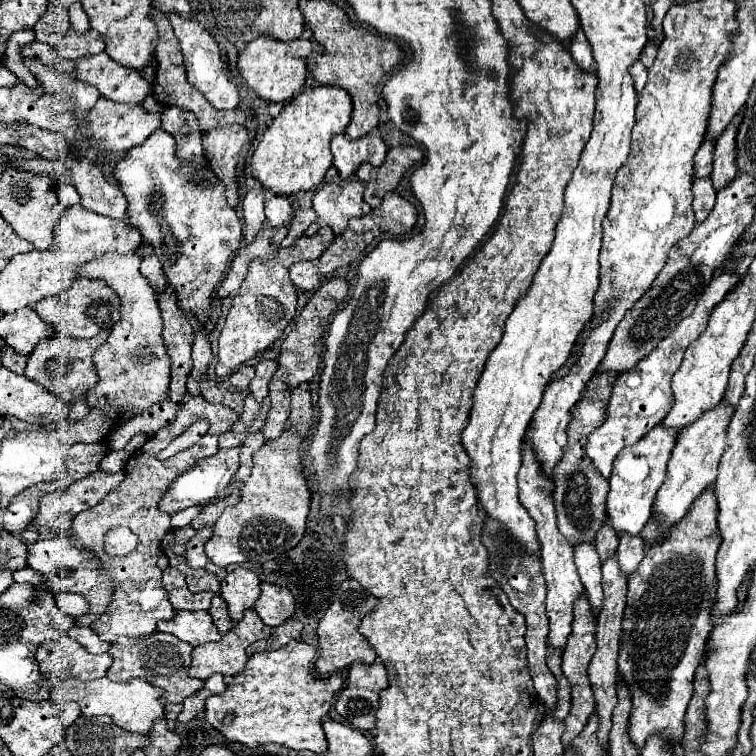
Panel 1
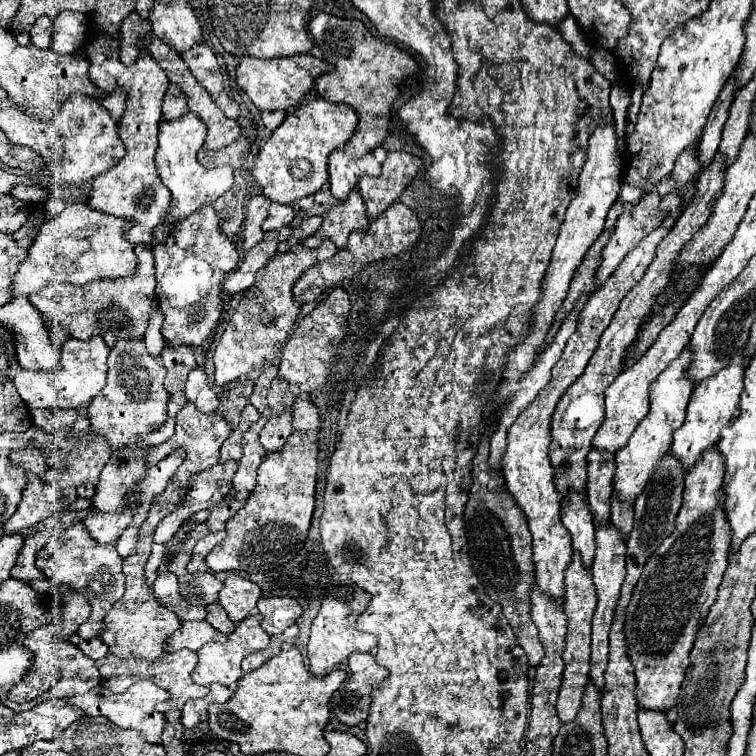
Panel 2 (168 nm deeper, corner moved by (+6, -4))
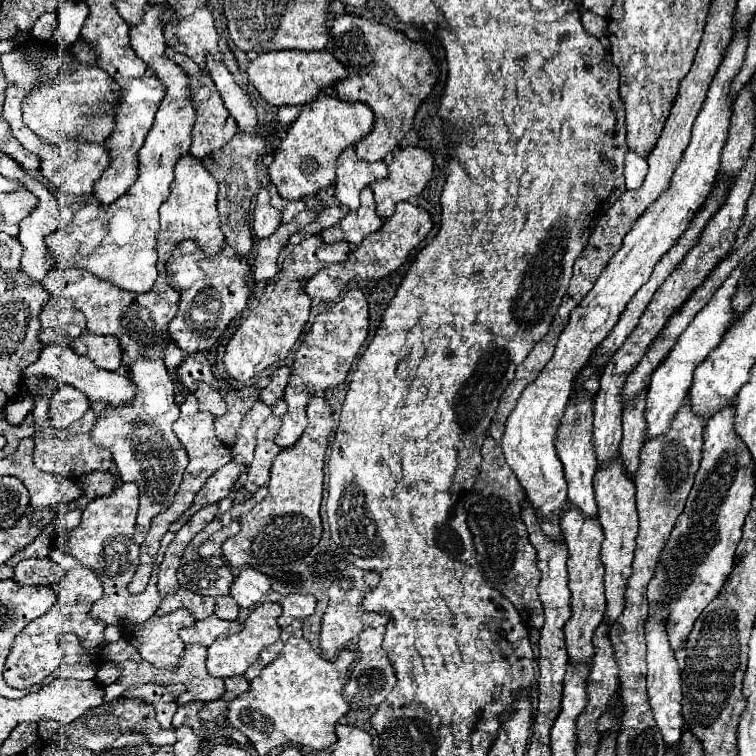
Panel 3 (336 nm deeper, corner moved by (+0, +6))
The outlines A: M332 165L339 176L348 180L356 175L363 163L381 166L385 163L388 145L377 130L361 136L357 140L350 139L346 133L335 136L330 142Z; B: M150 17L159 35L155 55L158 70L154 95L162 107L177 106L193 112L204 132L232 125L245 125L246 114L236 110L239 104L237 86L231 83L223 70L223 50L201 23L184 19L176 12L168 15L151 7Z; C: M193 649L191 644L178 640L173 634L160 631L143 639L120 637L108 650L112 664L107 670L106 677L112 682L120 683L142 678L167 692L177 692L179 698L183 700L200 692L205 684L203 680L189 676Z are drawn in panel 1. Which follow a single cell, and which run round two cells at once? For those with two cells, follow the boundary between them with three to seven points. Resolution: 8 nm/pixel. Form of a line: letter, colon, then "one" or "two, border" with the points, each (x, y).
A: one
B: two, border (168, 15), (167, 19), (180, 47), (186, 79), (218, 109), (235, 109)
C: one

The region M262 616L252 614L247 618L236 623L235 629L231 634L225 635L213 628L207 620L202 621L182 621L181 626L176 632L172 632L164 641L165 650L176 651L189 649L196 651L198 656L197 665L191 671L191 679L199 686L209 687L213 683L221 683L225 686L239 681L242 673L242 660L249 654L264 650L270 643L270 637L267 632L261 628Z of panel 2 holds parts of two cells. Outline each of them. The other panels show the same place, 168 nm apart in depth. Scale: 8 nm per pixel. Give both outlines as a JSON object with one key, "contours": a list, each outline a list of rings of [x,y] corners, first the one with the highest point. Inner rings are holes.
{"contours":[[[[258,612],[249,615],[241,622],[236,623],[235,629],[227,635],[226,641],[204,644],[200,650],[196,651],[198,661],[195,669],[191,671],[193,682],[199,686],[209,687],[213,683],[231,686],[239,681],[243,676],[242,660],[255,651],[264,650],[270,643],[269,634],[260,626],[261,619],[262,616]]],[[[207,620],[182,621],[176,632],[172,632],[164,641],[165,650],[176,651],[189,649],[198,651],[204,644],[226,641],[227,635],[213,628]]]]}

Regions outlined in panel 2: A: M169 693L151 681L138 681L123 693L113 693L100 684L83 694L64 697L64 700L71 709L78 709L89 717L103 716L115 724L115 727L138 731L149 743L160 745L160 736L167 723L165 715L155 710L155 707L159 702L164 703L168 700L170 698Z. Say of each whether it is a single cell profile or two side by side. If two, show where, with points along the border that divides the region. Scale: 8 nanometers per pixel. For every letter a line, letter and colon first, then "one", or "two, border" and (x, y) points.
A: one

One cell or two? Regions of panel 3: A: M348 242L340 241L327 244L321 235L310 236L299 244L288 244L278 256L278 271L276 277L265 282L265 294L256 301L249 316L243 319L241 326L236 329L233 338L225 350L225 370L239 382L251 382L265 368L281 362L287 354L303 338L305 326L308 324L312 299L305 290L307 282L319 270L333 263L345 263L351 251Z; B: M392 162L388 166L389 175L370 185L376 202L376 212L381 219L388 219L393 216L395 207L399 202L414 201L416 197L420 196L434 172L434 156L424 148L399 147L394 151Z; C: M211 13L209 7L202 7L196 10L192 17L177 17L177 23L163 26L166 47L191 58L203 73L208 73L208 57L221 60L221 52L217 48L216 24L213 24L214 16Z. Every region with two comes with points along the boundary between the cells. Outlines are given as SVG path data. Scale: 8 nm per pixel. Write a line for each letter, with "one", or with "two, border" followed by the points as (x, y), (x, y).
A: one
B: one
C: one

